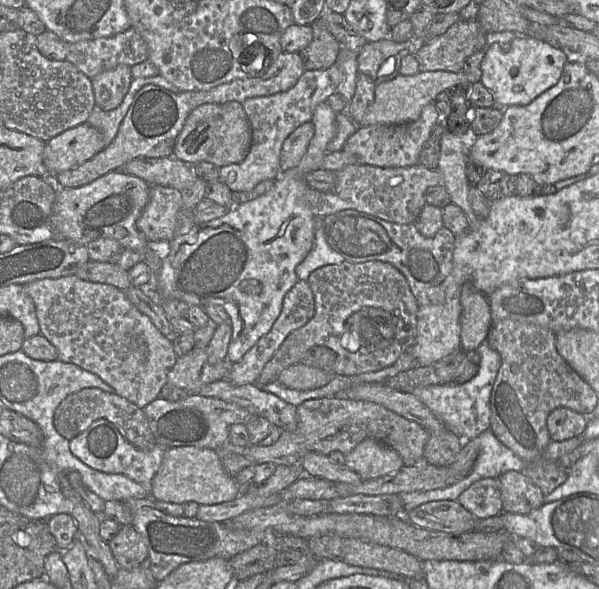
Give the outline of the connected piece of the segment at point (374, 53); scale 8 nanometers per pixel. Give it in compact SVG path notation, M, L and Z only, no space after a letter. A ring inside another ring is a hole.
M386 37L376 42L366 42L357 56L358 72L370 77L375 84L389 81L400 74L399 68L401 60L408 54L415 54L417 45L424 41L416 41L415 39L404 42L395 42L390 37Z

